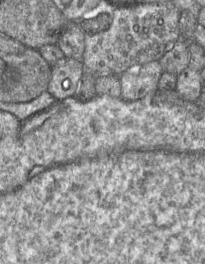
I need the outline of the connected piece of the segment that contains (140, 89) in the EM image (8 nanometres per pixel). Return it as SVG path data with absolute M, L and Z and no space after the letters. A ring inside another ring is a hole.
M159 60L134 66L121 75L121 98L135 101L158 90L158 83L163 73Z

